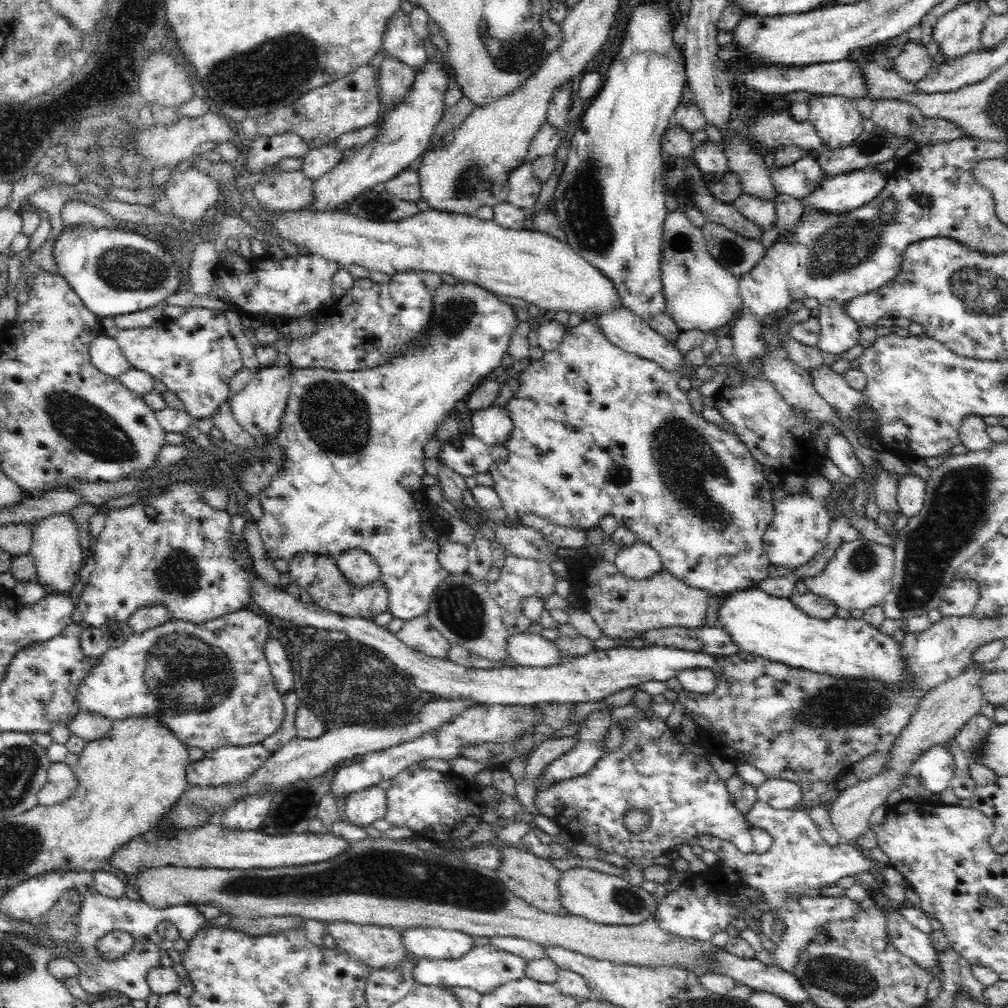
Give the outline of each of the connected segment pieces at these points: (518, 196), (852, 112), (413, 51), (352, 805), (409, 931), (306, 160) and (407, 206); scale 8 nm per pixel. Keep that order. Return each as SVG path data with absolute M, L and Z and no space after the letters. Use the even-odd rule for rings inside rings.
M528 163L521 164L509 176L510 190L506 201L521 209L529 209L540 200L542 181L534 175Z
M813 95L807 103L809 121L825 142L825 147L848 146L862 134L864 118L854 99Z
M402 10L396 13L388 24L388 30L384 34L382 53L383 56L389 56L412 67L416 74L424 70L429 60L422 40L414 34L409 15Z
M372 785L361 791L351 792L345 798L344 814L348 823L370 828L376 820L385 818L387 800L385 791Z
M416 927L401 929L406 952L430 960L458 960L474 948L473 936L456 929Z
M334 142L311 149L302 158L301 170L308 178L314 180L317 176L323 175L340 164L342 156L344 156L344 149Z
M372 189L356 196L348 210L357 217L374 222L400 222L420 212L416 203L402 200L386 190L378 193Z

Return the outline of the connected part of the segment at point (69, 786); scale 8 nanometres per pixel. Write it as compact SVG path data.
M52 763L47 770L44 786L37 792L40 805L53 805L64 800L76 786L73 771L64 763Z

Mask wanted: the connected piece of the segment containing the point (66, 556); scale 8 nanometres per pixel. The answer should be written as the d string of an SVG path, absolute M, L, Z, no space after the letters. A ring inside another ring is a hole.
M54 514L54 516L48 516L36 521L32 531L33 541L29 555L35 566L34 582L43 586L45 590L47 590L47 594L69 596L74 592L76 584L79 583L78 572L80 572L80 569L85 562L84 558L82 558L83 549L80 547L80 542L78 541L77 523L70 514Z

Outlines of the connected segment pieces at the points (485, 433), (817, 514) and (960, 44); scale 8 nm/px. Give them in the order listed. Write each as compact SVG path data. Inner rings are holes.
M491 407L472 412L472 435L478 437L488 446L502 444L509 439L512 421L506 408Z
M808 493L780 497L773 506L772 520L762 535L763 549L769 561L789 569L806 564L826 545L831 519L826 507Z
M967 2L937 18L933 38L938 42L943 62L958 60L970 52L984 51L982 32L991 15L986 2Z

